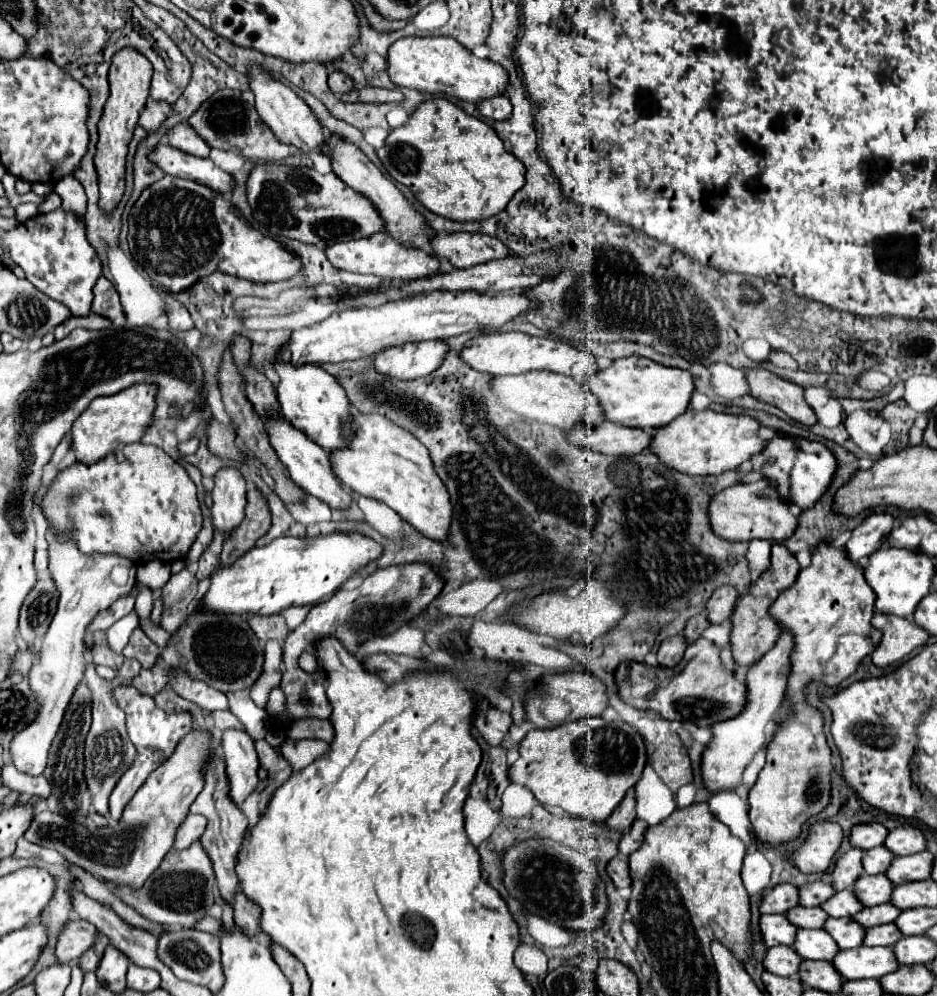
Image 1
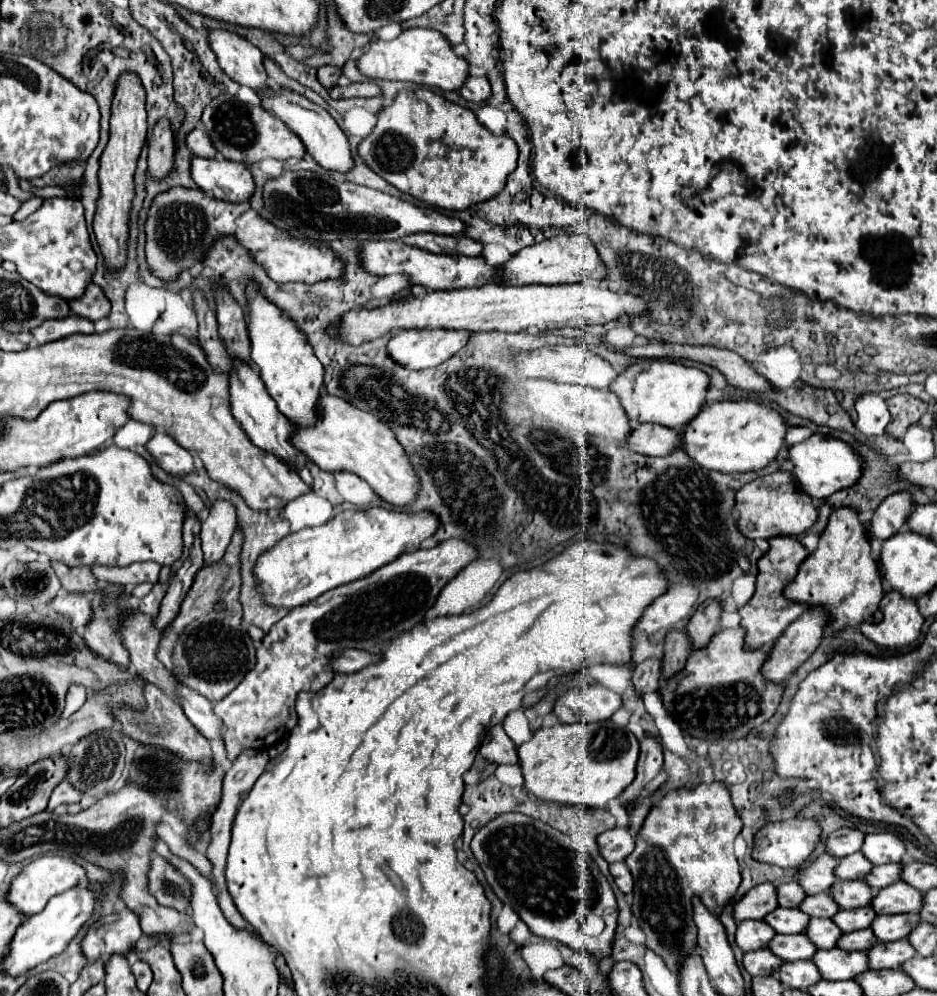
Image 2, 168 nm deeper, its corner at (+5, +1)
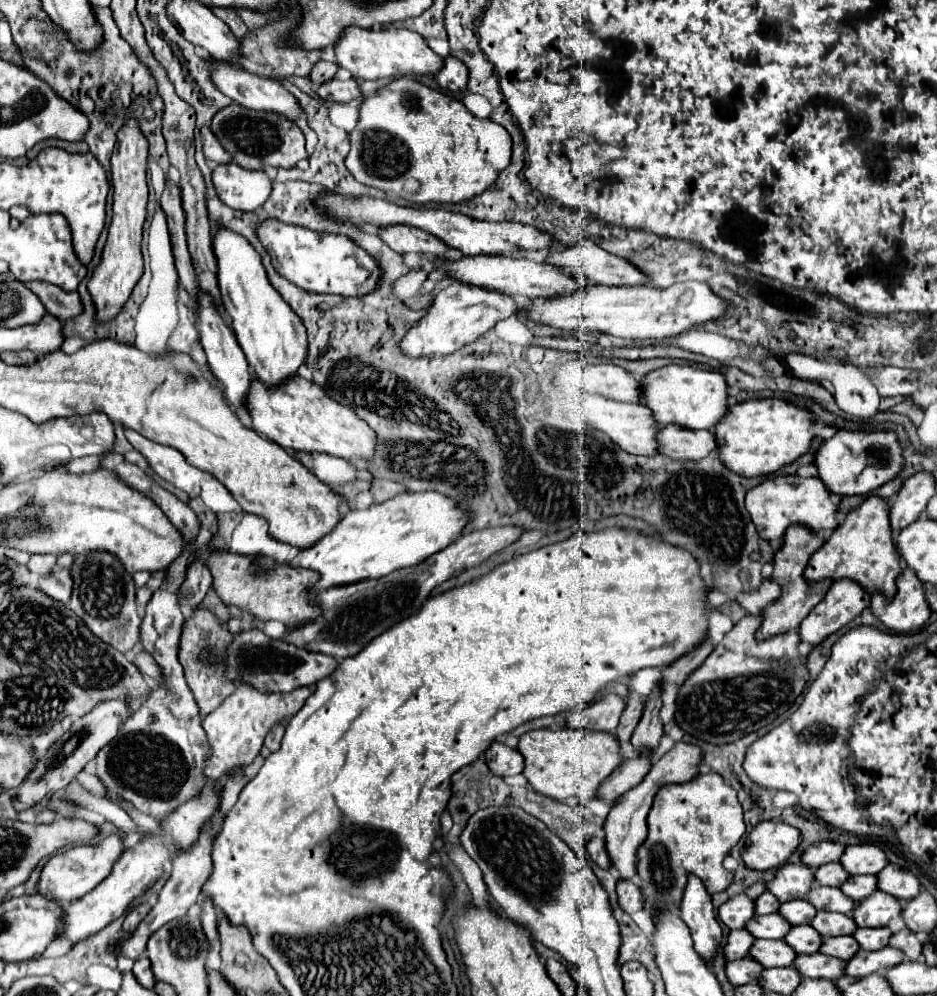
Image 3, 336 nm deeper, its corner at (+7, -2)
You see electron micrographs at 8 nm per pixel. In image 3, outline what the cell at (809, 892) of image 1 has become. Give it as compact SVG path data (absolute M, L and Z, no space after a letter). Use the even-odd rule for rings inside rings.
M764 892L756 898L756 914L772 914L780 910L780 900L772 892Z

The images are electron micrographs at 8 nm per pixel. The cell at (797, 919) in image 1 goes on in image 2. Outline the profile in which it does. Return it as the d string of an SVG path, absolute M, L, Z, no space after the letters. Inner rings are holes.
M778 907L764 919L776 933L802 933L806 929L810 917L806 913L802 913L800 909Z

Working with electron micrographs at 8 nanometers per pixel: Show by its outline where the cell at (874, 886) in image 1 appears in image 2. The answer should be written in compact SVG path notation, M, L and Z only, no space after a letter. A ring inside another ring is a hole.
M836 881L830 887L830 895L840 909L866 907L872 901L874 891L864 881Z

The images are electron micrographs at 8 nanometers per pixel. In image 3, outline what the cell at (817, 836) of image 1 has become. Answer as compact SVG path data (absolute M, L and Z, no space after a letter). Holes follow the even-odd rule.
M780 818L760 822L748 836L742 860L752 870L772 870L786 864L790 854L800 846L802 834L798 828Z

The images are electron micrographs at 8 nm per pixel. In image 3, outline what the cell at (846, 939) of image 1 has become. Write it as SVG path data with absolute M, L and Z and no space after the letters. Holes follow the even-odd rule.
M800 924L788 932L784 942L788 942L798 954L816 954L822 946L822 936L810 924Z

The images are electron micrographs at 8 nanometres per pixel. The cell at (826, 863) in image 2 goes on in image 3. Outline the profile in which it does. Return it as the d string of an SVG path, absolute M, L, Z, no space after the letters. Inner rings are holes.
M784 864L778 872L774 882L768 882L768 890L782 902L806 898L812 884L814 884L814 868L806 864Z

